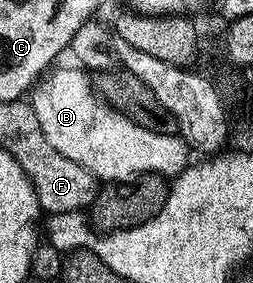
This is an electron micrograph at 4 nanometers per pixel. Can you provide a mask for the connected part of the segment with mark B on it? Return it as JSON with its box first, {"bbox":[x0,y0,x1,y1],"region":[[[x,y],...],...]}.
{"bbox":[30,66,190,184],"region":[[[57,66],[49,70],[34,86],[30,93],[33,114],[40,123],[41,133],[56,148],[60,155],[79,163],[85,170],[104,183],[118,184],[131,181],[142,173],[156,173],[172,179],[183,172],[190,163],[190,148],[181,136],[158,135],[132,123],[122,113],[118,113],[95,94],[89,76],[78,67]]]}

